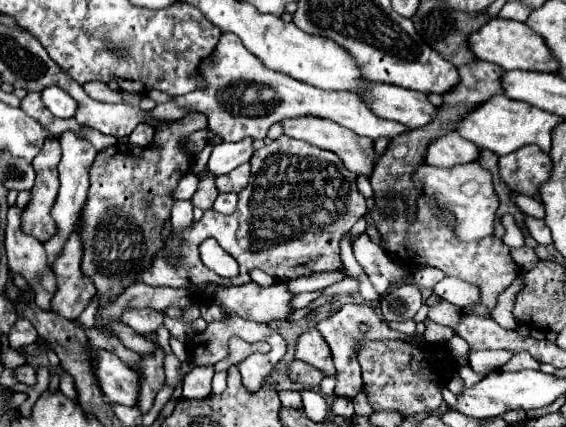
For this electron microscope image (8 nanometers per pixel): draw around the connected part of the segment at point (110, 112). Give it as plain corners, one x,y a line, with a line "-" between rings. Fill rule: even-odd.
77,84
77,114
79,124
87,124
103,134
125,138
139,122
145,122
145,114
139,108
127,104
103,104
87,96
81,84

